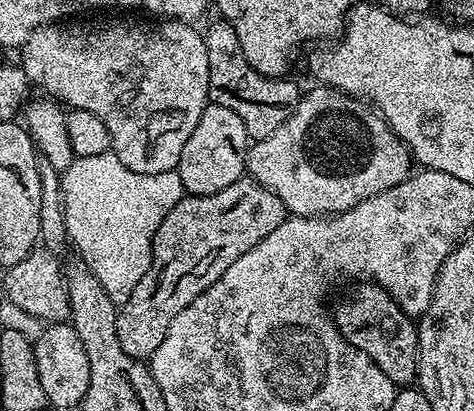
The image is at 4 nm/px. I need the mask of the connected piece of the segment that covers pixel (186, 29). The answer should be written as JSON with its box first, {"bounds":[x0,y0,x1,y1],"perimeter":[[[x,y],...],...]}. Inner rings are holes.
{"bounds":[19,16,209,174],"perimeter":[[[109,16],[106,22],[77,22],[81,20],[69,20],[64,24],[54,24],[52,26],[41,26],[31,36],[25,45],[20,47],[19,65],[27,72],[30,83],[37,86],[50,99],[64,104],[74,110],[86,110],[95,112],[103,124],[107,124],[107,132],[111,143],[111,152],[124,164],[131,172],[143,172],[144,174],[154,174],[155,172],[167,172],[176,170],[179,164],[179,156],[183,156],[183,144],[195,132],[195,124],[199,124],[199,116],[203,116],[203,108],[208,106],[209,101],[209,69],[207,68],[207,44],[205,35],[200,29],[196,30],[196,25],[176,20],[145,20],[149,22],[124,22],[121,16]]]}

